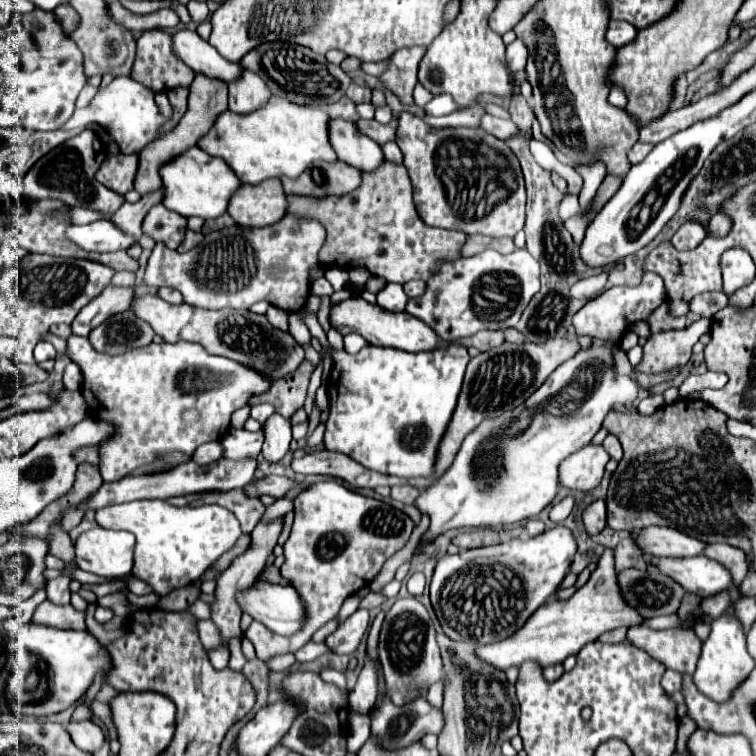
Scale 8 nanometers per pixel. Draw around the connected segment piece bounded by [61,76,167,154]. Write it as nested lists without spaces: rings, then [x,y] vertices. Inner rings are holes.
[[[117,76],[109,86],[99,88],[99,92],[95,94],[95,98],[87,108],[77,108],[75,114],[61,126],[61,130],[85,128],[89,122],[105,128],[117,140],[121,152],[133,154],[133,152],[141,152],[149,142],[153,142],[157,138],[159,128],[167,120],[159,114],[159,108],[153,100],[153,92],[147,86],[133,82],[131,76]]]

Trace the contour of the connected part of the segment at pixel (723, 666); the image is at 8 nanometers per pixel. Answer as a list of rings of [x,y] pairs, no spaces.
[[[719,616],[711,620],[711,634],[703,642],[697,670],[693,672],[693,684],[697,686],[697,690],[715,702],[727,702],[733,690],[751,674],[753,668],[755,660],[747,652],[745,632],[741,628],[741,622],[731,616]]]

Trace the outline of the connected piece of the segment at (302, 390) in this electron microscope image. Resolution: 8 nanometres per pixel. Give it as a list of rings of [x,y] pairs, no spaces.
[[[305,360],[293,374],[287,374],[287,378],[273,382],[273,386],[267,394],[255,396],[251,400],[251,404],[271,402],[277,414],[281,414],[283,418],[291,418],[293,412],[297,408],[301,408],[305,402],[311,372],[313,372],[313,366],[311,366],[311,362]]]

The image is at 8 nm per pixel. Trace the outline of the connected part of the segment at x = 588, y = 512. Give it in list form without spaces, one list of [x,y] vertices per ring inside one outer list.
[[[595,500],[583,510],[583,524],[589,536],[599,534],[607,526],[607,506],[605,500]]]

